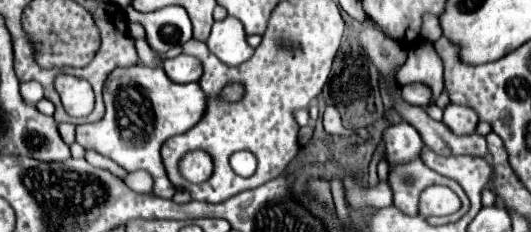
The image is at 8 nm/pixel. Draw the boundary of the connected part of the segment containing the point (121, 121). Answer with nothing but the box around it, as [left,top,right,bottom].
[76,65,206,199]

